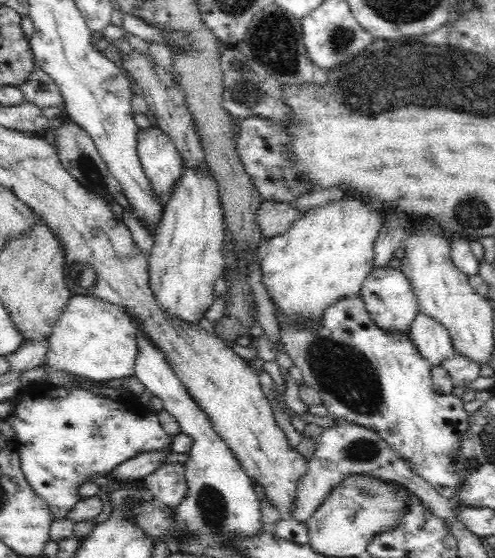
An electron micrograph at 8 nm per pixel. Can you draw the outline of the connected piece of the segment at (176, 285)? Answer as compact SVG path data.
M183 163L183 171L167 196L164 212L148 257L148 284L156 302L172 320L197 322L213 304L213 286L223 277L226 262L222 253L226 232L218 182L204 168Z

